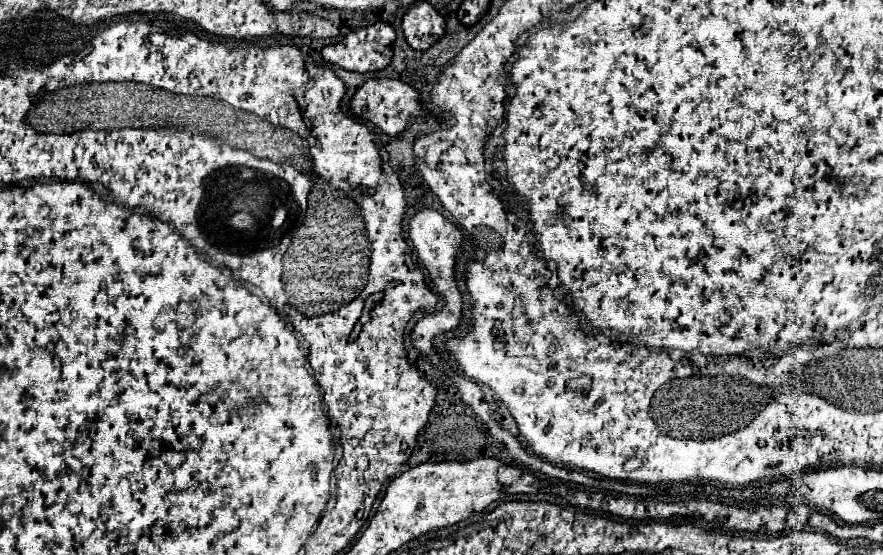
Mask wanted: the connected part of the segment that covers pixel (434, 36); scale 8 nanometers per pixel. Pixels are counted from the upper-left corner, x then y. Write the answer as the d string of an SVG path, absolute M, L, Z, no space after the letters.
M417 2L403 18L403 32L413 50L429 50L445 34L443 16L427 2Z

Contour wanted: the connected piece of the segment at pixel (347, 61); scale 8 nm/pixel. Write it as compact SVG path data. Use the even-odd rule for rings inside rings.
M375 22L367 26L367 32L351 32L343 42L323 48L323 58L351 72L377 72L391 64L391 26L387 22Z

